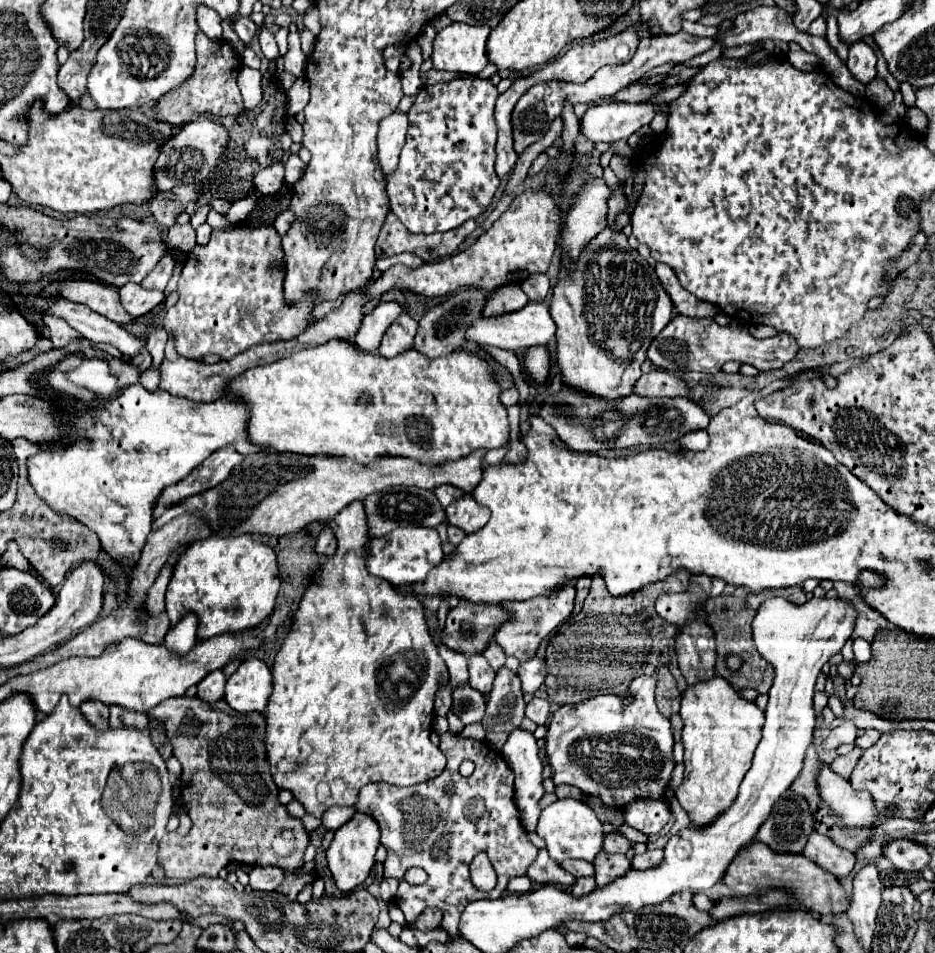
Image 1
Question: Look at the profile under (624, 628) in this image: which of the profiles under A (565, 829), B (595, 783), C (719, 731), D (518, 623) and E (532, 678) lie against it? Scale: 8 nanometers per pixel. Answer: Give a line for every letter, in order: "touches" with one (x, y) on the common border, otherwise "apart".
A: apart
B: touches (647, 675)
C: touches (680, 703)
D: touches (564, 620)
E: touches (546, 670)

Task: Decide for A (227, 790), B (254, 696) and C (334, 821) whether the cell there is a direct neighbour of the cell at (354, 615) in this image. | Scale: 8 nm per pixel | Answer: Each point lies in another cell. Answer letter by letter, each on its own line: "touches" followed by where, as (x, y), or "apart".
A: touches (266, 756)
B: touches (272, 689)
C: touches (336, 805)

